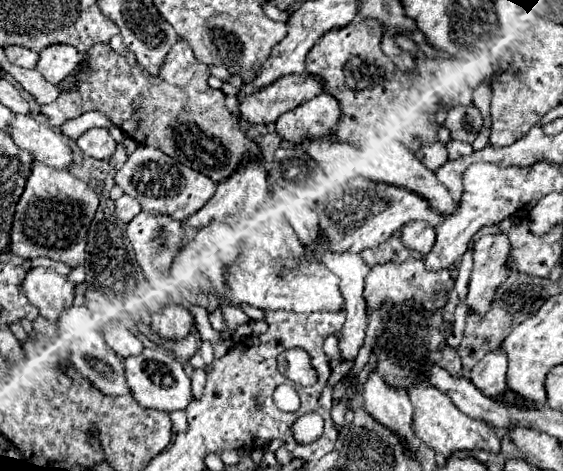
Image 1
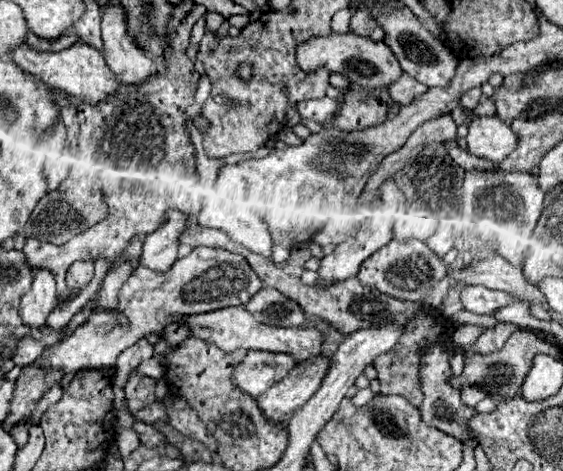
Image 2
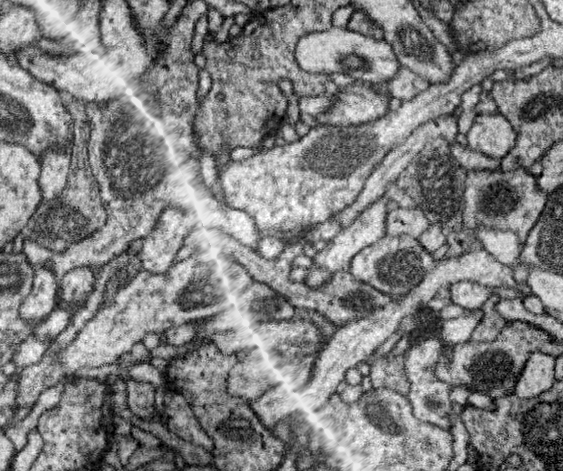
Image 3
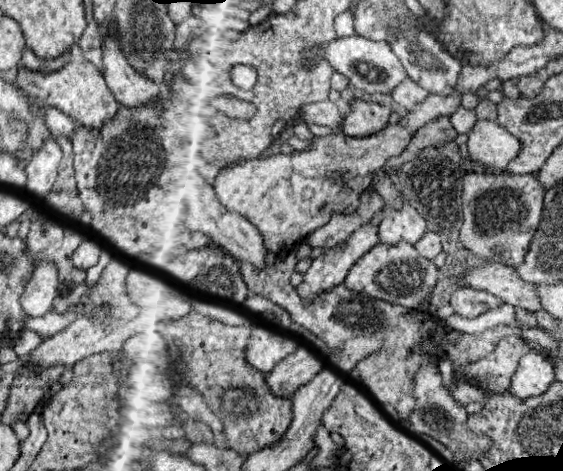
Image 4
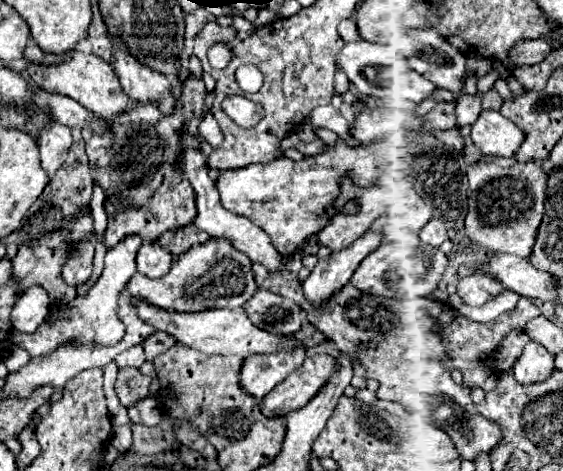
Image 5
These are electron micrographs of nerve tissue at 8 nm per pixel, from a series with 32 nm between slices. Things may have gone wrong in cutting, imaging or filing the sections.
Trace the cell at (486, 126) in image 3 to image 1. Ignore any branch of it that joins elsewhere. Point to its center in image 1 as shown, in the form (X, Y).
(49, 292)

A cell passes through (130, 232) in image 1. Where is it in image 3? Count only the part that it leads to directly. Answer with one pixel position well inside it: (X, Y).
(401, 221)

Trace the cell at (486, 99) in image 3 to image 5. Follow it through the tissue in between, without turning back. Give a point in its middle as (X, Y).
(493, 100)

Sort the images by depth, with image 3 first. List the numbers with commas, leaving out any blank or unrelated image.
3, 2, 4, 5, 1

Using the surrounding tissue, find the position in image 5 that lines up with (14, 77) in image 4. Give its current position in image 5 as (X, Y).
(21, 67)

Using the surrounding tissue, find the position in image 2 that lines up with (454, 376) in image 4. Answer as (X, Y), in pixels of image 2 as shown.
(465, 372)

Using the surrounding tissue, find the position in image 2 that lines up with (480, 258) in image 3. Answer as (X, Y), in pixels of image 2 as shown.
(488, 264)

